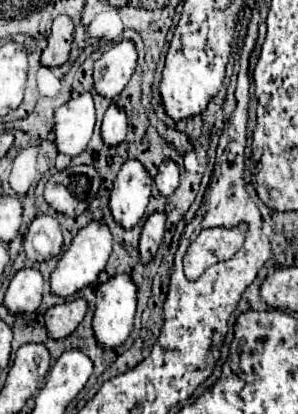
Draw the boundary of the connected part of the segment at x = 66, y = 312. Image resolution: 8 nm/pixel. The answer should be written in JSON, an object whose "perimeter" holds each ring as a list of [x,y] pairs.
{"perimeter":[[[70,299],[70,301],[64,301],[60,305],[50,307],[44,315],[48,335],[54,339],[68,337],[84,319],[86,309],[88,309],[88,303],[84,299]]]}

